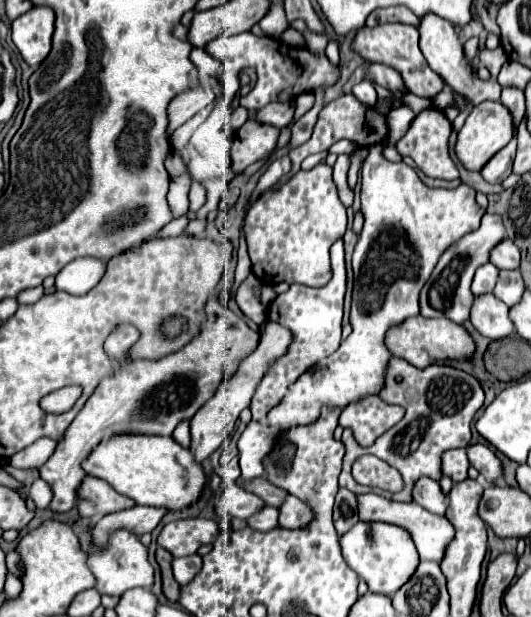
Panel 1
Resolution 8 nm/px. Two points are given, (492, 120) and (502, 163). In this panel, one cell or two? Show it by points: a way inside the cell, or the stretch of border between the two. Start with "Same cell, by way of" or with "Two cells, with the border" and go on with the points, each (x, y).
Two cells, with the border (480, 172), (481, 168), (484, 168), (485, 164), (494, 155), (497, 155), (497, 152), (515, 138)

